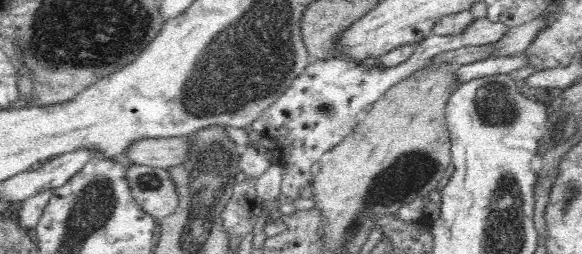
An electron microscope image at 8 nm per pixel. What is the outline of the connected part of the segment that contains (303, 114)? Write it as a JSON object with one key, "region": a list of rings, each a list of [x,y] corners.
{"region":[[[477,18],[462,32],[448,36],[429,35],[413,52],[413,55],[393,67],[373,66],[372,69],[347,60],[331,56],[324,60],[310,61],[301,75],[251,123],[251,129],[275,139],[279,150],[279,162],[283,163],[281,179],[282,195],[299,198],[301,189],[312,181],[311,165],[317,163],[324,153],[342,142],[359,123],[360,111],[377,101],[387,89],[413,76],[416,71],[428,65],[429,59],[441,52],[461,49],[467,45],[488,45],[499,41],[510,26],[493,23],[487,18]]]}

